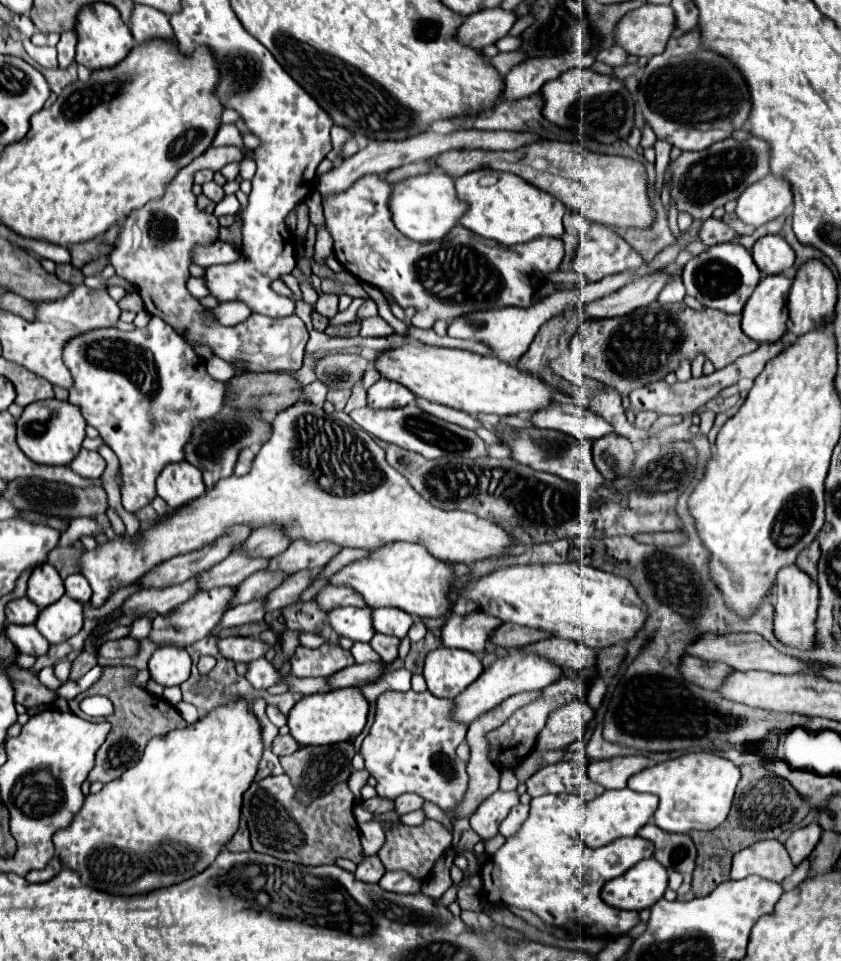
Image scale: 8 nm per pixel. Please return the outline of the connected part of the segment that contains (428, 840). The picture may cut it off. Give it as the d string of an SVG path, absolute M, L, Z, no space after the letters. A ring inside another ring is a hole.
M426 819L422 825L418 827L408 827L408 825L400 825L396 829L386 829L386 841L382 845L382 849L378 851L380 861L384 863L384 867L390 869L404 869L410 875L414 875L416 879L426 879L428 873L432 871L436 859L444 853L444 849L448 849L452 845L452 833L440 825L438 821Z

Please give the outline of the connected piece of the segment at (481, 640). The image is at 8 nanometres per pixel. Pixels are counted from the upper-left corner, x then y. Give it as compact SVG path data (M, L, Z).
M478 609L466 617L452 613L442 627L442 645L482 653L488 643L488 633L492 633L496 625L500 625L498 617L492 617Z

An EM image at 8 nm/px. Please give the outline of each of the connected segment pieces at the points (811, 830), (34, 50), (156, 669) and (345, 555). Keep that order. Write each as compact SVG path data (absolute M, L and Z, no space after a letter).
M814 821L802 829L796 829L788 841L786 841L786 849L794 861L794 865L798 865L802 859L806 859L812 849L816 847L816 843L820 841L820 835L822 835L822 827Z
M24 39L24 49L26 49L28 55L30 55L36 63L40 63L42 67L46 67L46 69L58 67L56 49L54 49L54 47L36 47L36 45L32 45L30 39Z
M160 647L148 661L150 677L164 687L184 683L190 677L190 667L192 659L188 651L176 647Z
M342 549L328 565L326 565L326 569L322 571L322 575L320 577L330 577L332 573L338 573L346 563L350 565L352 561L358 561L360 557L364 557L364 553L368 553L368 551L364 551L364 549Z

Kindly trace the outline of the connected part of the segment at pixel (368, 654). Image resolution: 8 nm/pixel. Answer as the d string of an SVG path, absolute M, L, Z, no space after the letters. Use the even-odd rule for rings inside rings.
M354 643L354 647L350 649L352 651L352 655L354 655L354 659L356 659L356 663L366 663L366 661L378 661L380 657L372 651L372 647L368 645L368 643Z

